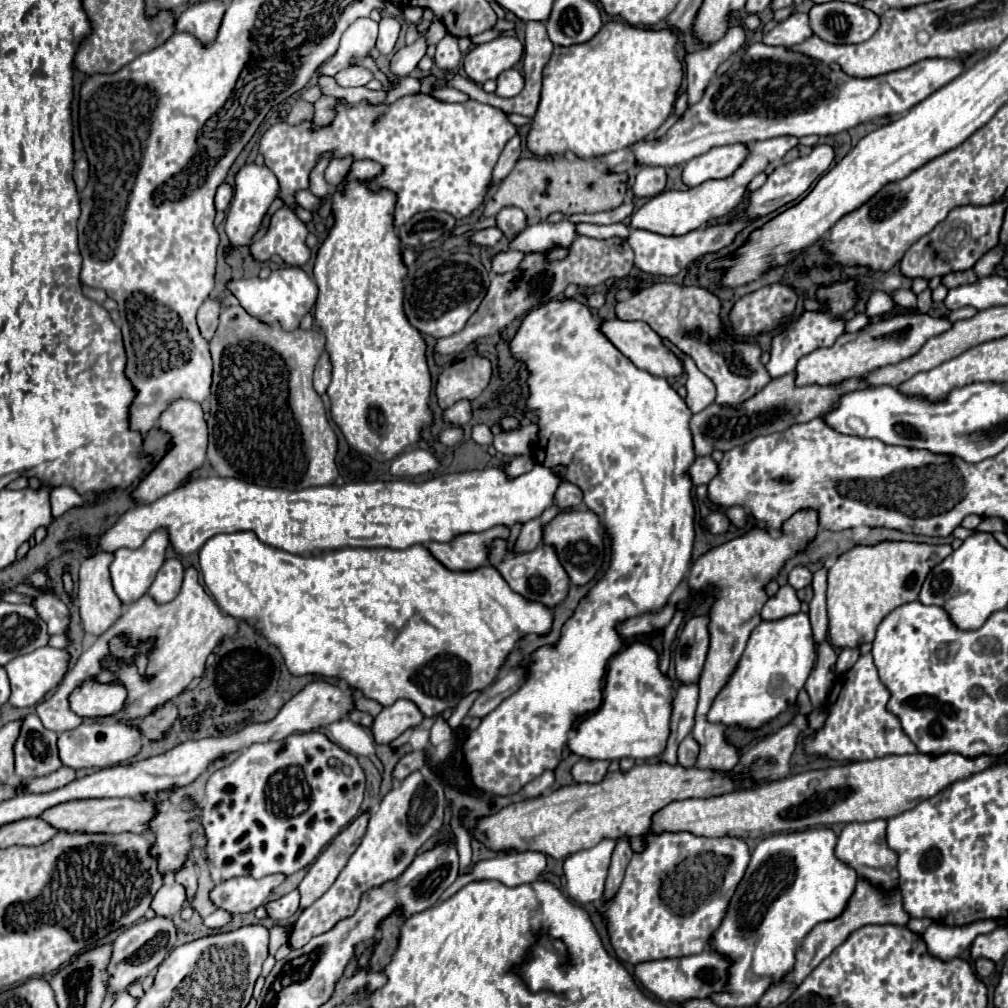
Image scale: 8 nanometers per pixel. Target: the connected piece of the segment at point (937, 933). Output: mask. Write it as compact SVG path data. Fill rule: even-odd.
M980 920L964 926L930 924L922 934L928 952L944 962L959 957L980 934L987 934L997 927L997 921ZM995 921L995 922L994 922Z

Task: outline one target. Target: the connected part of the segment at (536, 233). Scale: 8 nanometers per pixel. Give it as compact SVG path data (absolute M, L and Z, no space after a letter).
M568 220L558 224L540 222L540 224L530 224L520 234L516 234L510 240L508 248L520 252L544 252L552 246L570 246L574 238L576 238L574 224Z

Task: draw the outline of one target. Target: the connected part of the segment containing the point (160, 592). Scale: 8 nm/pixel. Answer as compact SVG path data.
M168 558L162 568L158 570L148 594L156 600L156 602L170 602L176 598L176 594L180 592L182 586L182 576L184 576L184 568L180 564L178 558Z

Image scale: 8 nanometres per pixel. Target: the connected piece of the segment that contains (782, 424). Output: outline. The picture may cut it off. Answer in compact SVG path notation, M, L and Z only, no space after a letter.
M786 374L782 378L772 380L766 388L762 388L756 396L750 400L732 406L732 426L730 426L730 406L720 406L720 404L710 404L702 412L694 414L690 420L690 430L694 438L694 452L696 456L710 456L716 450L730 450L734 446L742 446L756 436L762 434L772 434L772 432L782 432L790 428L792 424L808 422L812 418L818 418L826 414L838 400L840 394L852 392L856 388L864 388L866 384L860 378L852 378L844 382L842 386L794 386L794 374Z

